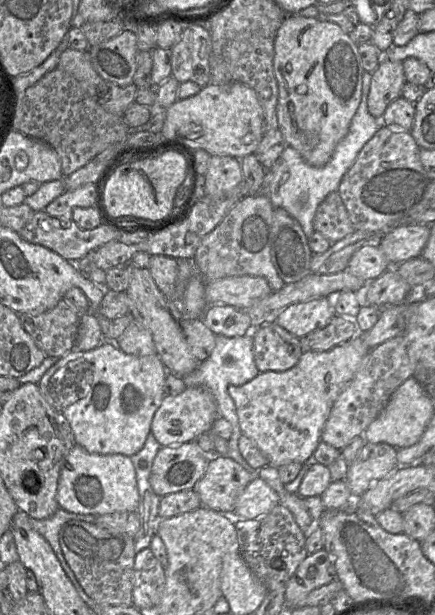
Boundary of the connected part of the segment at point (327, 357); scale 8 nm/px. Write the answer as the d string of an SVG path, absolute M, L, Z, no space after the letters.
M358 335L353 339L323 352L304 352L298 363L285 371L266 371L241 386L229 386L241 432L250 438L267 456L268 466L310 461L319 442L323 427L340 392L351 381L369 349Z

